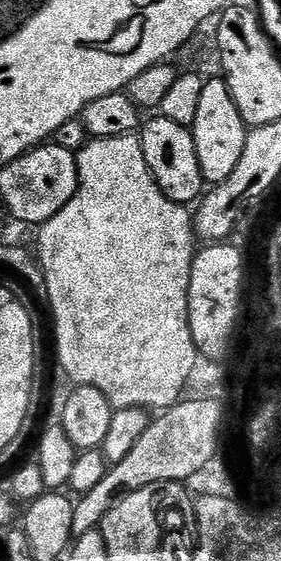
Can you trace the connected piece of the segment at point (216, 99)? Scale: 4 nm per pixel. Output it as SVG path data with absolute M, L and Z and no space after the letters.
M217 78L205 80L204 93L200 93L200 106L192 128L196 161L200 161L203 180L210 185L225 181L236 170L236 164L244 153L244 141L248 130L244 117L240 117L240 109L236 109L236 101L232 101L232 93L225 78Z

